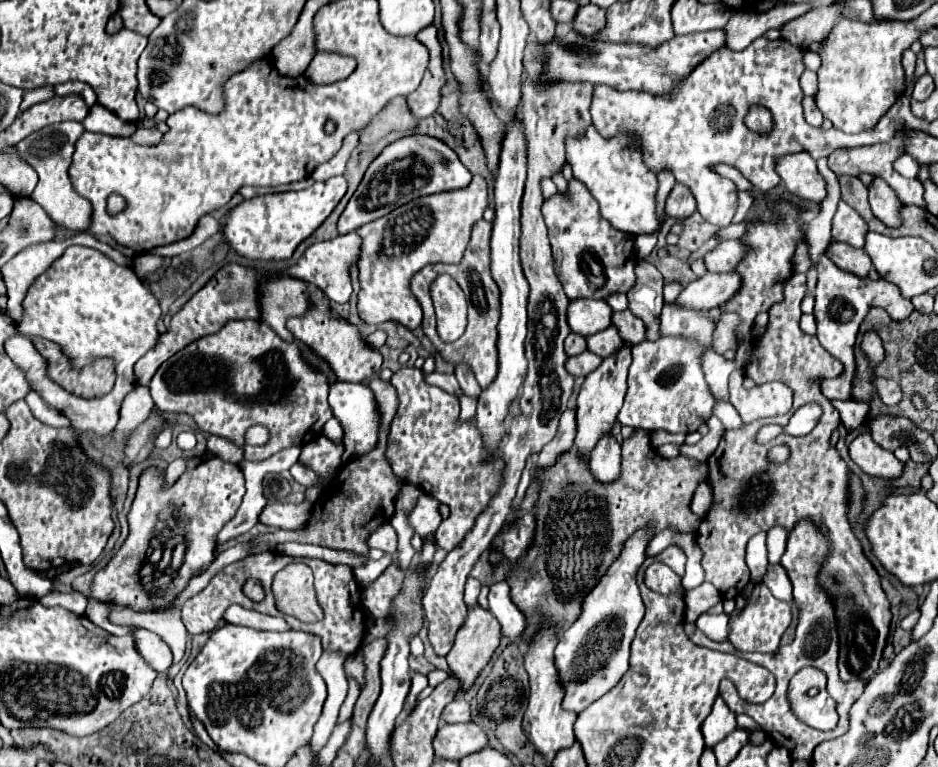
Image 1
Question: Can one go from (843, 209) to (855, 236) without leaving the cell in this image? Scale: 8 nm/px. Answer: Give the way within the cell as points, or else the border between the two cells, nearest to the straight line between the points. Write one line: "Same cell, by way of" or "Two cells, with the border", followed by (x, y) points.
Same cell, by way of (841, 224)

